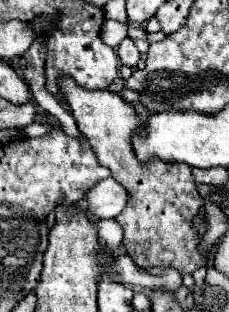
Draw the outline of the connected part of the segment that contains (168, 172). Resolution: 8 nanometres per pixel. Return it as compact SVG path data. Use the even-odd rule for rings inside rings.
M69 77L59 79L59 91L69 105L79 131L91 143L97 161L111 169L111 177L129 191L127 207L117 217L117 223L125 231L123 245L127 255L143 269L175 267L181 275L193 273L205 265L205 259L197 249L197 231L191 227L193 215L197 215L199 207L203 205L203 197L197 191L191 167L184 163L167 163L161 159L139 163L131 141L133 135L143 135L145 127L137 111L117 93L107 89L85 89Z

